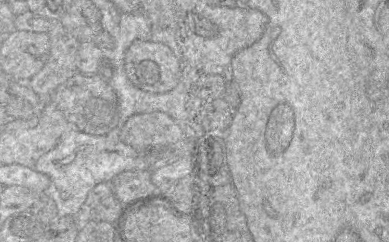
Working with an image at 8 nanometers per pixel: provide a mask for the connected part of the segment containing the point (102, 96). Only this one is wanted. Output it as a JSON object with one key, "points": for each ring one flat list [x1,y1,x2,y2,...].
{"points":[[76,73,58,86,47,102,53,102,70,126,91,135,105,135,117,126,119,101,110,83,99,75]]}

